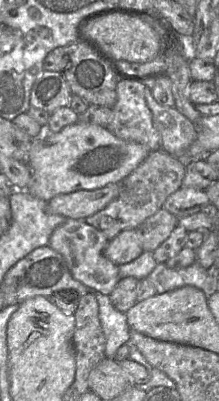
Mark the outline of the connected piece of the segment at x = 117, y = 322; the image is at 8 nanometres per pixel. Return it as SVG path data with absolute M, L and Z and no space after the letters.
M91 291L99 305L99 318L106 340L105 354L107 358L113 359L116 351L130 340L130 327L126 315L113 306L109 295Z

